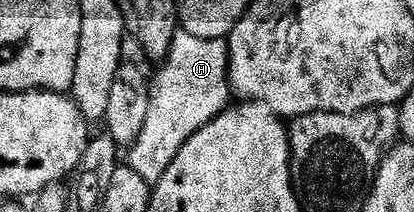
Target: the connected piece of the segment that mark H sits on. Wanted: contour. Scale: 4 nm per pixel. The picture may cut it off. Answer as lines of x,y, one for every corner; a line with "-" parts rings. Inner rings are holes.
182,29
176,31
167,58
158,64
159,71
150,80
149,117
141,137
129,148
129,166
152,185
165,177
165,169
173,165
173,157
205,125
227,110
233,99
231,90
231,54
227,39
193,37

